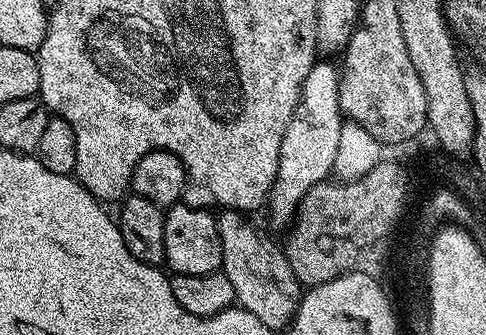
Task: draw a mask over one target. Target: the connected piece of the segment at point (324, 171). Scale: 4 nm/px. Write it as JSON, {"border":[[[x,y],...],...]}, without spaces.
{"border":[[[324,59],[317,60],[310,67],[310,75],[306,75],[306,81],[302,83],[290,127],[286,127],[286,135],[282,135],[278,175],[266,202],[266,209],[272,212],[274,224],[287,226],[295,217],[304,193],[320,181],[327,181],[333,176],[340,135],[345,128],[340,112],[340,69]]]}

